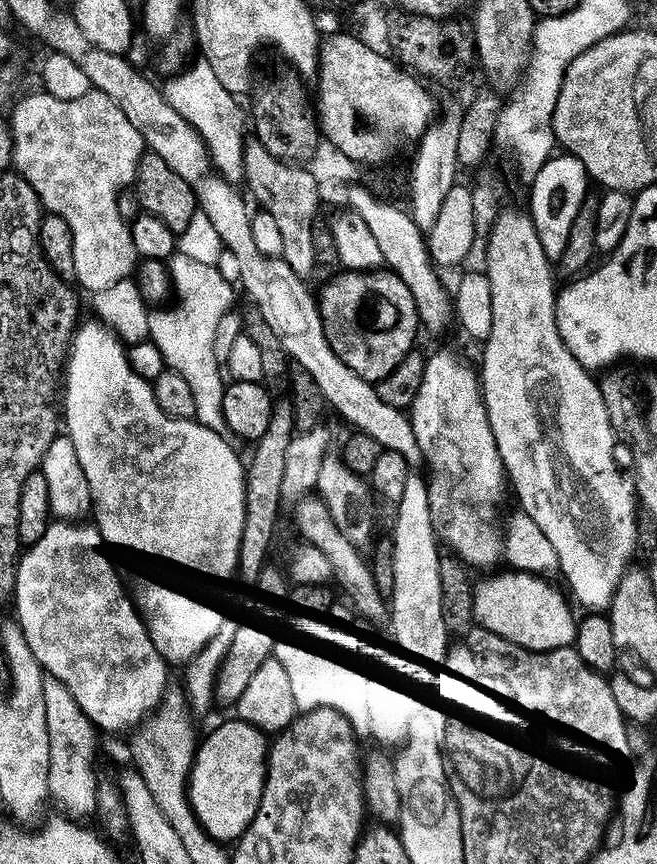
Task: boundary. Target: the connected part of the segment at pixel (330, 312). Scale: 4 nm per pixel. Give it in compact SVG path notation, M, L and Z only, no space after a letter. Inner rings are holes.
M390 270L336 273L337 276L318 292L326 342L358 378L383 382L391 377L402 358L413 351L416 328L418 332L421 327L414 294L410 294L406 282Z

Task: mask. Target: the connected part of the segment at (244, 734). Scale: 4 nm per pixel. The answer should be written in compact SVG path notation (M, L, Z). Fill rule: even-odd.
M239 718L224 720L208 737L199 741L196 756L192 760L192 768L188 772L188 804L192 807L192 815L200 823L201 828L217 842L235 841L244 835L256 811L264 789L264 769L266 767L266 736L260 729L250 726Z

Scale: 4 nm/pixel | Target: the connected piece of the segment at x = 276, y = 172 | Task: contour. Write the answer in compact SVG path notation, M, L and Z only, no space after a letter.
M255 140L245 143L243 183L248 183L252 196L259 207L269 212L275 219L279 233L282 234L281 257L303 278L310 277L312 271L317 271L313 241L313 227L318 219L316 211L322 208L318 188L314 177L304 166L285 164L283 160L274 158L268 150Z

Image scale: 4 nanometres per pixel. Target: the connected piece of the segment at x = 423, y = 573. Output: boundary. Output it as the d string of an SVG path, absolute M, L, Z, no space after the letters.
M409 471L406 478L402 498L395 507L396 520L394 530L391 529L393 540L394 588L393 594L388 599L390 609L389 631L397 644L396 647L407 659L414 658L420 662L414 663L411 668L411 680L416 684L429 685L434 678L434 670L429 666L437 667L443 663L450 647L450 633L446 626L441 611L440 601L440 576L439 560L441 557L438 537L433 530L432 515L430 514L429 494L427 479L416 472Z

